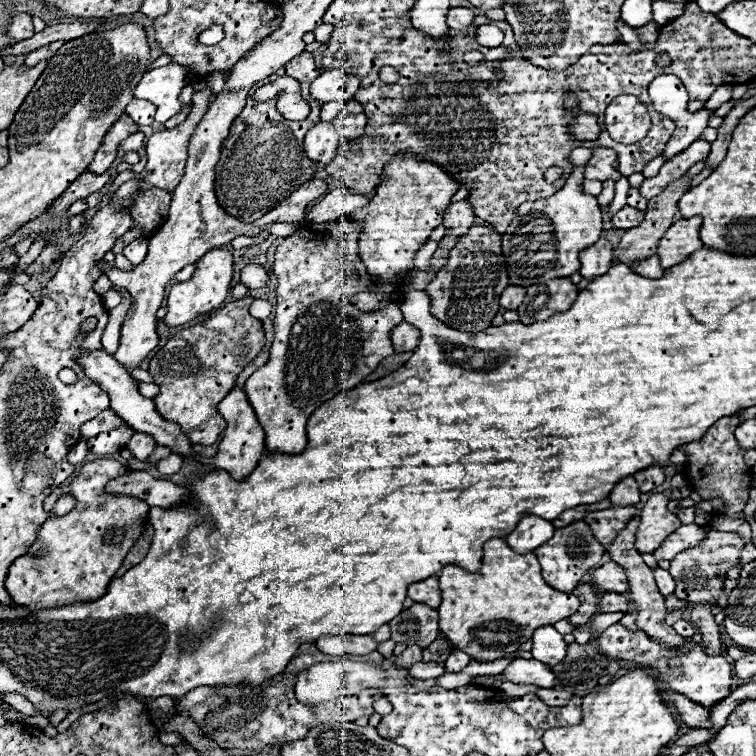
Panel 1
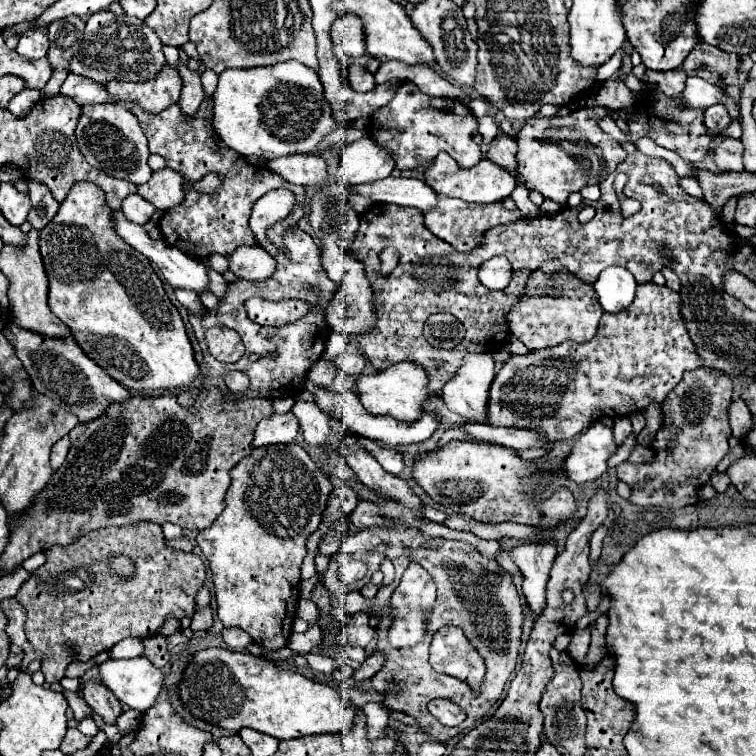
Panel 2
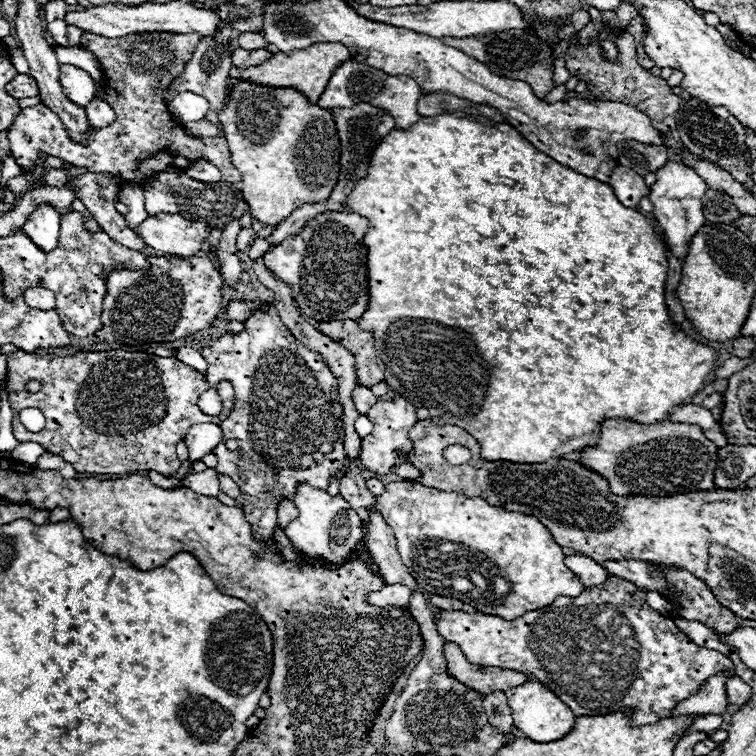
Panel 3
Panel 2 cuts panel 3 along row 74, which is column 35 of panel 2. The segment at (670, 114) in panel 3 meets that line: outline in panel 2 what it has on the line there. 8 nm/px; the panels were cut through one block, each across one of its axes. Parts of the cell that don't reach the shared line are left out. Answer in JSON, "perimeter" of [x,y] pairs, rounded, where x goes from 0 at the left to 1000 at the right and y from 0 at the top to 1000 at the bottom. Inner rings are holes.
{"perimeter":[[[188,690],[188,696],[159,696],[159,698],[132,698],[127,704],[119,704],[116,709],[108,709],[106,714],[101,714],[101,720],[93,720],[90,725],[63,725],[61,730],[63,735],[63,743],[50,751],[40,767],[34,767],[29,772],[29,778],[24,780],[21,786],[21,794],[29,799],[29,804],[34,807],[34,825],[32,825],[32,833],[34,833],[34,844],[37,849],[42,852],[45,862],[53,865],[53,878],[56,878],[56,889],[61,894],[61,902],[69,905],[69,902],[77,902],[82,894],[85,894],[85,886],[93,876],[98,873],[106,873],[106,876],[116,876],[122,868],[132,865],[132,862],[140,862],[146,860],[153,849],[164,847],[164,844],[196,844],[201,839],[209,836],[209,831],[214,828],[217,817],[220,815],[233,815],[233,817],[243,817],[243,815],[254,815],[257,812],[257,788],[262,783],[262,778],[270,772],[270,746],[267,741],[259,735],[259,733],[243,733],[243,730],[228,730],[222,722],[220,722],[220,714],[217,714],[217,706],[214,706],[214,698],[212,693],[201,690]],[[146,725],[153,728],[153,733],[164,733],[164,735],[172,735],[177,743],[180,743],[180,762],[177,765],[169,765],[169,767],[153,767],[153,765],[146,765],[146,759],[140,759],[140,738],[146,735]]]}

